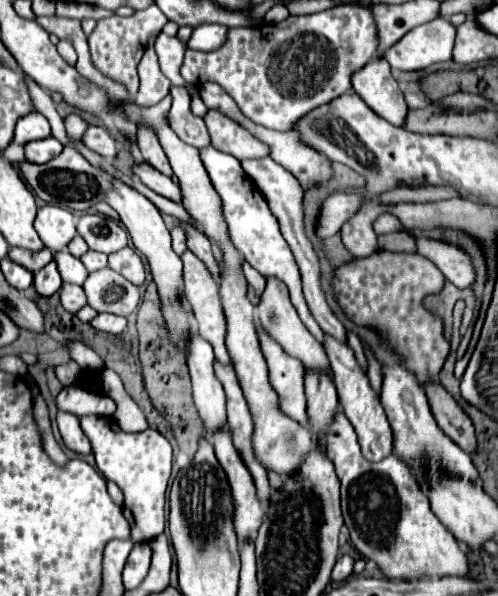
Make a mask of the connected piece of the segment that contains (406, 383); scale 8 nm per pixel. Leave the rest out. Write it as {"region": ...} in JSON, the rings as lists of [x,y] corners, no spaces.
{"region":[[[386,364],[380,400],[386,410],[388,422],[392,426],[393,452],[404,460],[404,464],[408,464],[418,486],[420,486],[420,458],[424,458],[424,454],[432,454],[432,458],[440,458],[440,462],[444,462],[444,466],[448,466],[452,470],[452,474],[460,474],[460,478],[472,478],[472,482],[480,482],[480,476],[478,476],[476,466],[472,464],[472,458],[464,450],[460,450],[438,428],[434,416],[430,416],[428,398],[426,398],[424,390],[418,386],[414,374],[410,374],[408,370],[404,370],[398,364]]]}

